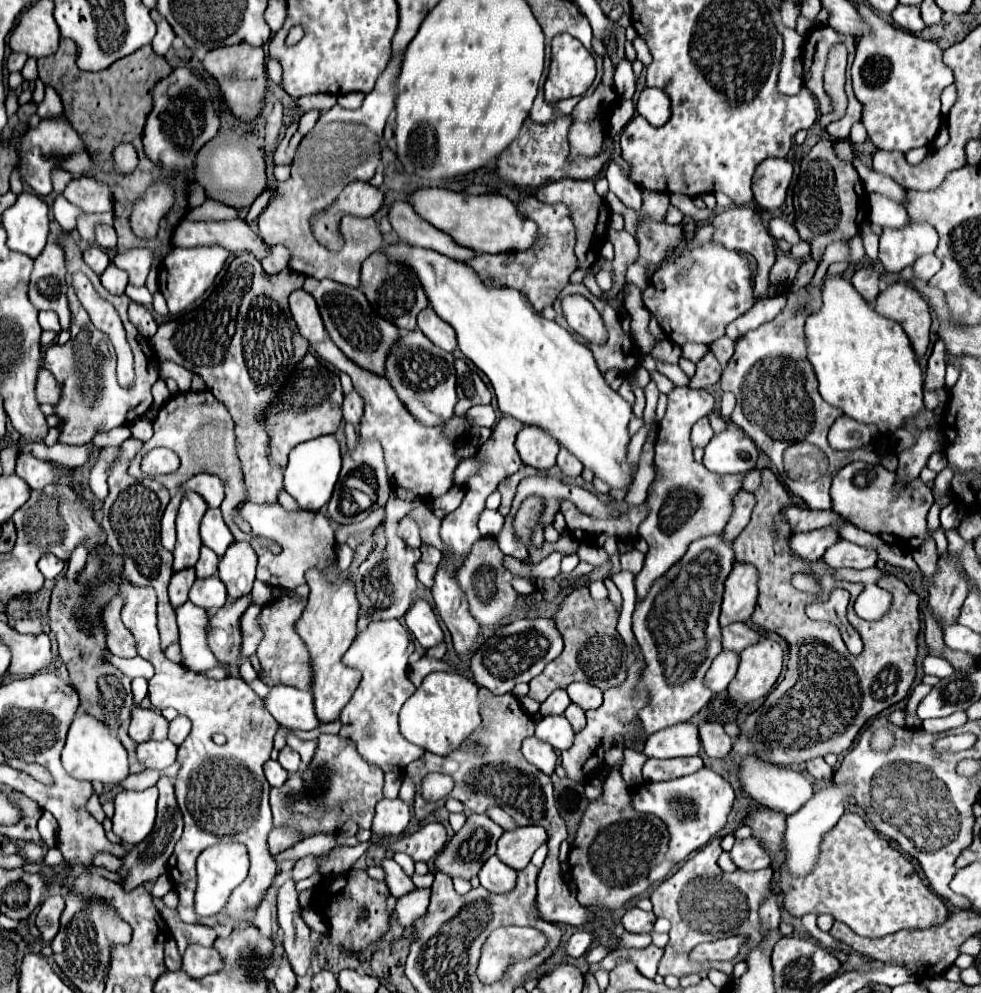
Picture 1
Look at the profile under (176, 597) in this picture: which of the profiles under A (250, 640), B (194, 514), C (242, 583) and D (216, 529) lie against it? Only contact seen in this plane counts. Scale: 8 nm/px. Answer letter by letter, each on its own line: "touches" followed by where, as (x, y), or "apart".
A: apart
B: touches (183, 569)
C: apart
D: apart

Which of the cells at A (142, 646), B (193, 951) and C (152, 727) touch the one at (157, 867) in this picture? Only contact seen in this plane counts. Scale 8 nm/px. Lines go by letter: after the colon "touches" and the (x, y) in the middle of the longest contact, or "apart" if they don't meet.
A: touches (179, 811)
B: apart
C: apart

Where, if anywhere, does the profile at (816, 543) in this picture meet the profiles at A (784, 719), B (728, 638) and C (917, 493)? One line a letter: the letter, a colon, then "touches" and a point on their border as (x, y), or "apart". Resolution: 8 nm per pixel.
A: touches (799, 556)
B: apart
C: touches (845, 517)

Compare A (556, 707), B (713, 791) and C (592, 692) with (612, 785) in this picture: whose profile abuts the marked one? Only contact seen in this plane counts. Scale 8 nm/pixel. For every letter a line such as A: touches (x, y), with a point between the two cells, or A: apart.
A: apart
B: touches (658, 820)
C: apart

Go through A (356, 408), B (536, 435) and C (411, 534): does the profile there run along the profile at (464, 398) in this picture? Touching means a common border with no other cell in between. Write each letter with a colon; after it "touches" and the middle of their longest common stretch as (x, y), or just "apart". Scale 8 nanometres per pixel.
A: apart
B: apart
C: apart

